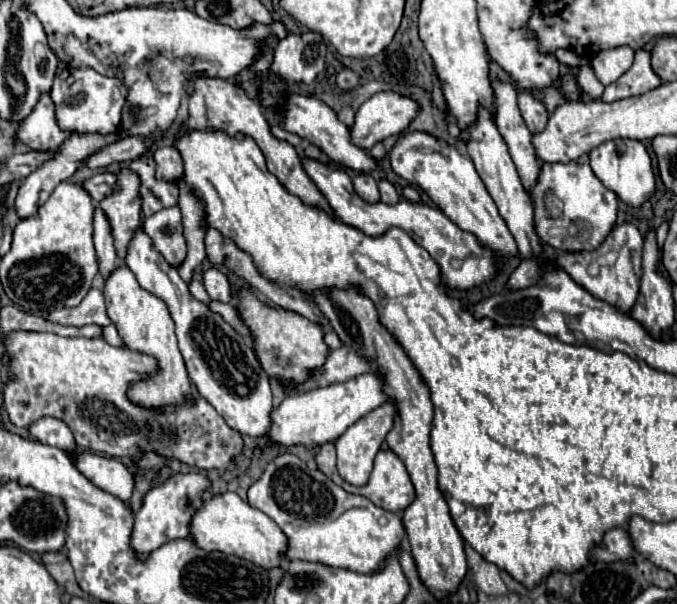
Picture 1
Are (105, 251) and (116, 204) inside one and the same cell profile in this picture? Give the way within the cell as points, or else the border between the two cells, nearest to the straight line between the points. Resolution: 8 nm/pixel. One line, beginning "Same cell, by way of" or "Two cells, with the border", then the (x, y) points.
Two cells, with the border (97, 206), (102, 209), (102, 212), (104, 212), (108, 219), (119, 263)

